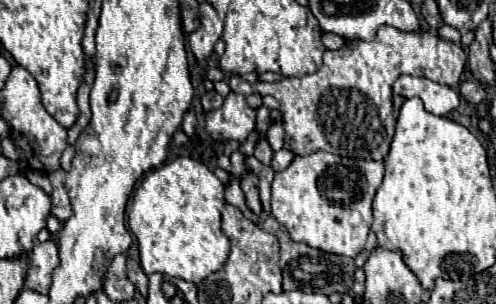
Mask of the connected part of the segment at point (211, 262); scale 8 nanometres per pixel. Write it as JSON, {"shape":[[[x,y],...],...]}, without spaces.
{"shape":[[[179,156],[173,162],[147,172],[133,196],[133,206],[129,210],[129,220],[127,220],[131,232],[139,242],[141,266],[145,274],[161,272],[199,284],[205,276],[217,272],[225,264],[225,258],[229,256],[229,238],[221,230],[223,206],[225,206],[223,182],[203,162]]]}

